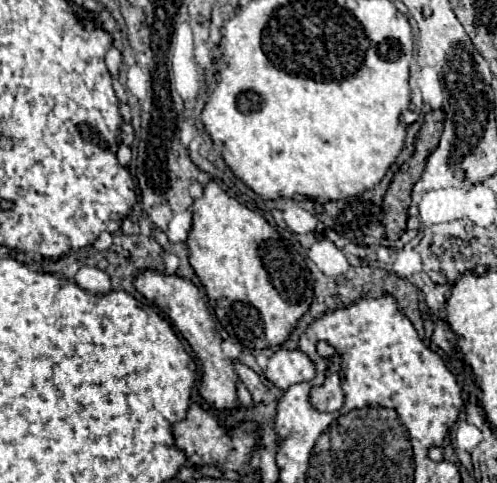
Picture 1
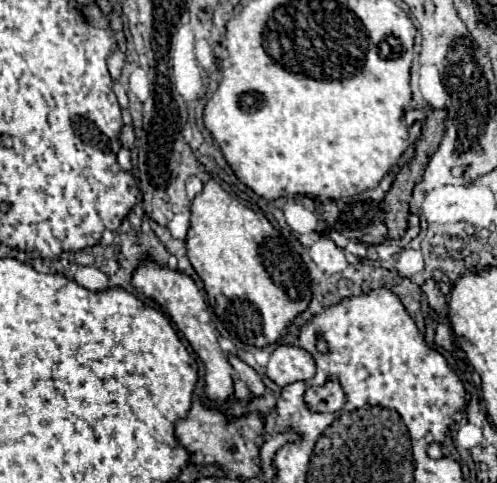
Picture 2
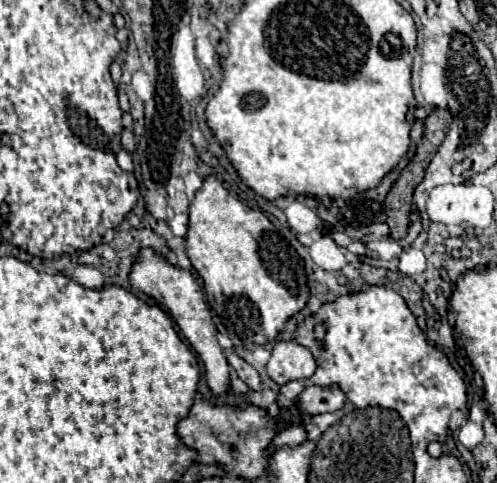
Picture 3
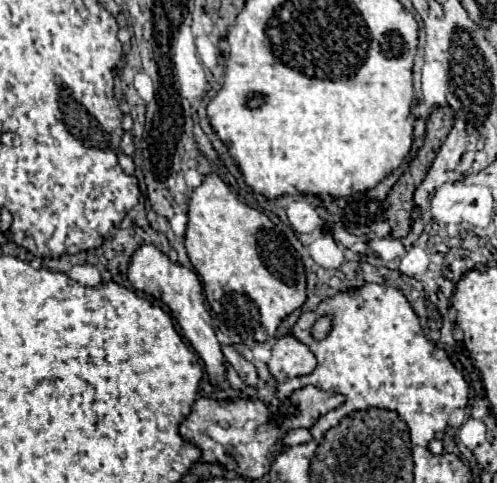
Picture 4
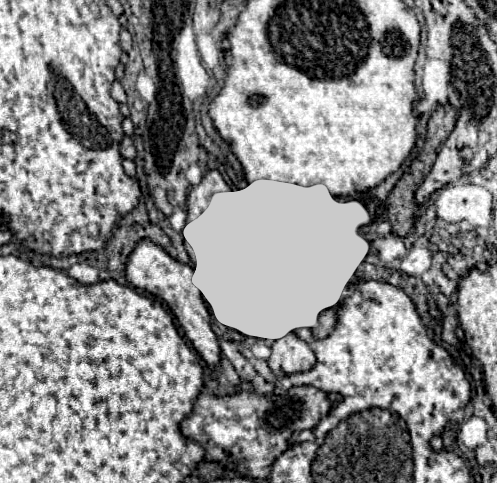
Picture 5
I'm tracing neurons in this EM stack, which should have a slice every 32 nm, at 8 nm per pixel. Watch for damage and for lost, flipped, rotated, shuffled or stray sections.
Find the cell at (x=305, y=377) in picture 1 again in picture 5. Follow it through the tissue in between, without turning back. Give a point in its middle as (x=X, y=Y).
(x=290, y=357)

